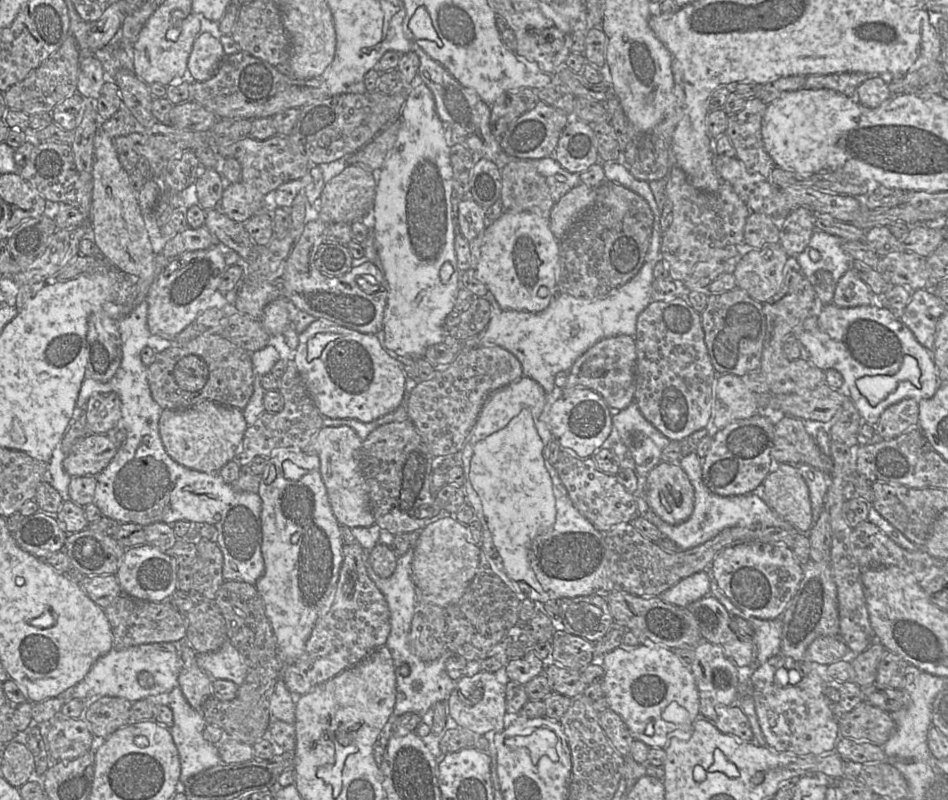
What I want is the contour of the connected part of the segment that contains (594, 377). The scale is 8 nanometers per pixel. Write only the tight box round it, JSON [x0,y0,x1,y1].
[565,335,636,414]

